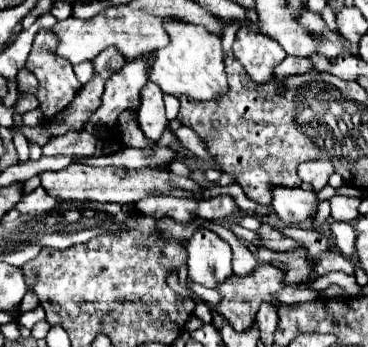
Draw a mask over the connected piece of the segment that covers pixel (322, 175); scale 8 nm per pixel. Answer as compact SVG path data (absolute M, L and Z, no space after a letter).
M306 161L306 163L300 163L298 165L298 175L302 181L310 183L314 187L314 191L320 191L326 181L328 181L328 175L332 173L332 165L328 161Z

